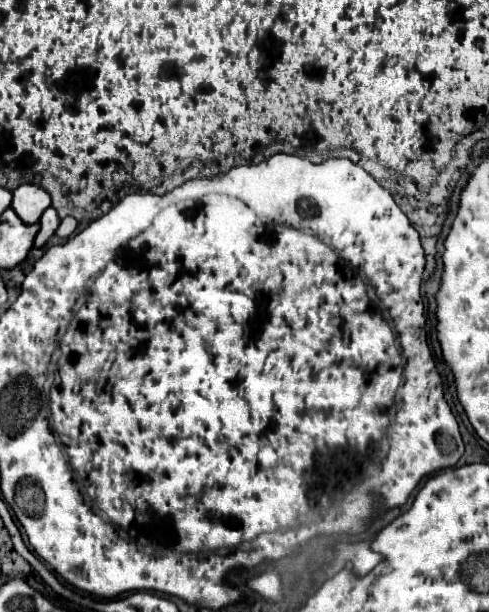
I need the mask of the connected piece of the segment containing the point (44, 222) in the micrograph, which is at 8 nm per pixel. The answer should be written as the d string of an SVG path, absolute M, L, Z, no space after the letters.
M49 207L49 209L43 213L43 217L41 217L39 223L41 223L41 231L39 231L39 235L35 237L35 247L37 247L37 249L41 249L41 247L49 241L49 237L55 235L55 231L57 231L57 227L59 227L57 211L55 211L53 207Z

